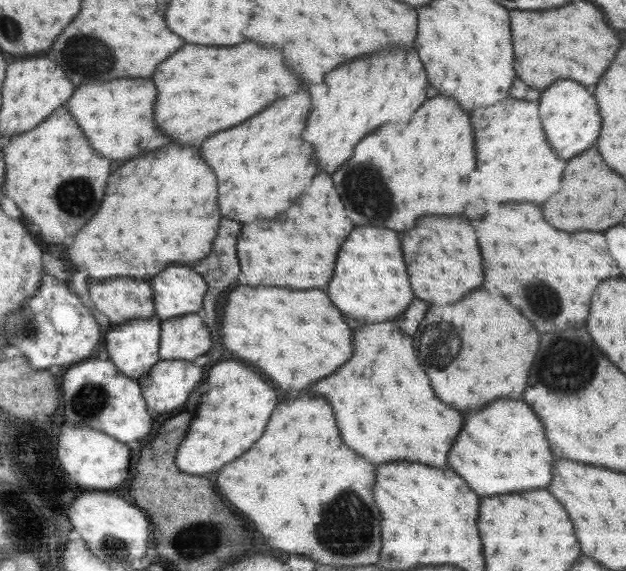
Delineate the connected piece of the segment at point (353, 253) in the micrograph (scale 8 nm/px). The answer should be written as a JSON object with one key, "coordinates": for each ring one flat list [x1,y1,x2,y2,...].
{"coordinates":[[355,228,351,240,339,252,339,268,335,268,335,280,331,280,327,292,343,308,343,314,365,324,395,320,397,314,405,312,413,300,413,290,407,278,399,234,387,228]]}

